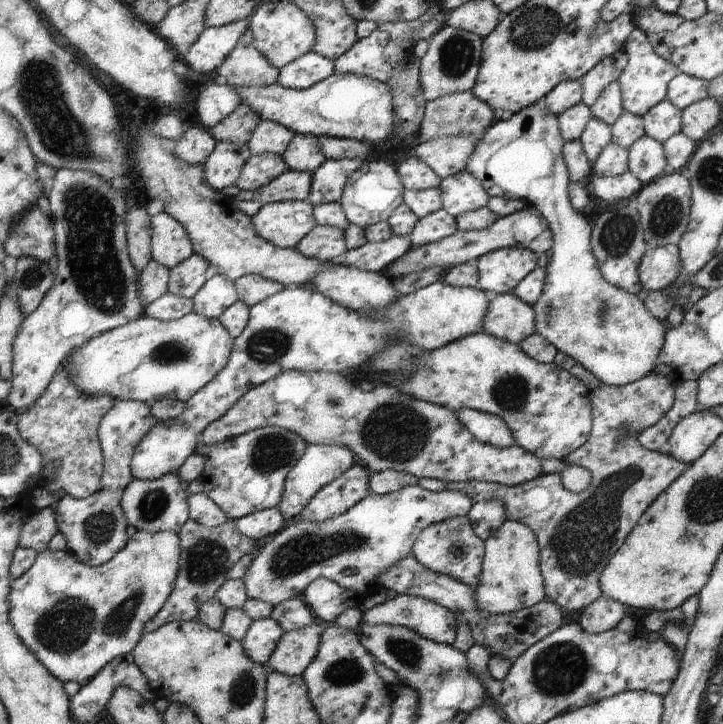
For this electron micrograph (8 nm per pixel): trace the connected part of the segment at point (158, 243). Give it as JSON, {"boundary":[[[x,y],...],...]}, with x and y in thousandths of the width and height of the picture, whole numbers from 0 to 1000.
{"boundary":[[[224,291],[207,304],[209,352],[219,365],[237,372],[268,351],[260,322],[238,298]]]}

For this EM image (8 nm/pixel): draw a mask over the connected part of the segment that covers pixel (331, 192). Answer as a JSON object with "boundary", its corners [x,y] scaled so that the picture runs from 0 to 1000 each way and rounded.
{"boundary":[[[451,220],[451,224],[433,238],[432,260],[425,279],[433,285],[467,280],[484,240],[499,228],[495,221]]]}

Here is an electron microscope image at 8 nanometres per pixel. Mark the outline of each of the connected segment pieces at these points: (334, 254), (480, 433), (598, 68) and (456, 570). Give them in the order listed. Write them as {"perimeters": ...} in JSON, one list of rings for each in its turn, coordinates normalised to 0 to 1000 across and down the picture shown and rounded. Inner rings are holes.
{"perimeters":[[[[437,311],[415,334],[407,340],[415,351],[436,356],[445,363],[465,360],[480,347],[476,318],[451,311]]],[[[650,564],[624,568],[631,572],[636,586],[643,588],[650,599],[668,613],[678,613],[686,619],[703,619],[715,610],[708,605],[708,597],[700,588],[700,583],[686,573]]],[[[858,69],[817,94],[816,99],[802,109],[805,142],[817,148],[837,122],[841,122],[846,113],[856,110],[866,88],[869,88],[869,79],[862,69]]],[[[646,713],[618,715],[611,721],[586,729],[571,754],[571,765],[586,783],[600,790],[625,796],[645,809],[656,811],[664,804],[665,782],[669,773],[669,747],[661,743],[650,727]]]]}

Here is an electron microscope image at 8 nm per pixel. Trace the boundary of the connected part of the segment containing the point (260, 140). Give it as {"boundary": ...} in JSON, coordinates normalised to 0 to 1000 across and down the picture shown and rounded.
{"boundary":[[[361,166],[340,200],[349,214],[362,211],[390,214],[402,199],[407,186],[408,182],[387,171]]]}

